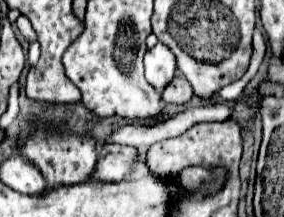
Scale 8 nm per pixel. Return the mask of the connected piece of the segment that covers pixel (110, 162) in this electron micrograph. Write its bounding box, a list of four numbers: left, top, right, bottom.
[91,144,139,182]

